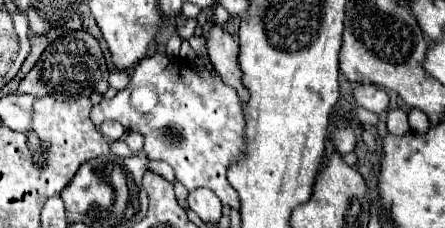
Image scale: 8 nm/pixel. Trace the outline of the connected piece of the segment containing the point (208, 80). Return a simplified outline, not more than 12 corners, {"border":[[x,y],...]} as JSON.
{"border":[[164,54],[90,112],[144,136],[186,190],[240,210],[236,90]]}

